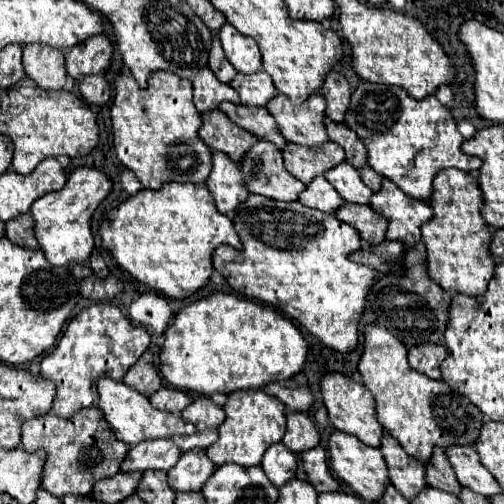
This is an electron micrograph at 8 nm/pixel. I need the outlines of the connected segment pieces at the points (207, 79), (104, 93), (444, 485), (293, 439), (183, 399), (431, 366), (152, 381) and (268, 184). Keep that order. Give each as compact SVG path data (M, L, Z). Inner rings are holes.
M200 68L198 74L192 78L192 86L194 86L194 106L198 108L198 112L208 112L224 100L236 104L240 102L240 98L236 98L236 92L228 84L222 84L212 74L210 68Z
M102 74L84 76L78 82L78 90L88 104L106 104L112 96L112 90L110 90L110 86L108 86L108 82L104 80Z
M434 448L430 460L426 462L426 482L428 482L428 486L448 490L450 494L456 494L456 490L460 490L460 482L456 480L454 470L450 468L448 460L444 458L442 448Z
M288 412L286 420L288 420L288 428L286 428L286 434L282 438L282 444L290 452L302 454L302 452L318 446L320 434L318 434L318 428L316 428L314 420L308 414Z
M162 386L150 398L150 402L152 402L154 408L160 408L160 410L166 410L166 412L172 412L172 414L180 414L192 402L192 398L186 392L182 392L182 390Z
M418 344L408 350L408 362L410 362L412 370L438 380L440 362L446 358L446 354L448 352L444 352L444 348L440 344Z
M138 360L122 378L122 382L134 390L138 390L140 394L144 394L146 398L150 398L160 386L162 386L162 376L154 370L154 366L146 360Z
M256 140L238 162L238 168L252 194L290 202L304 190L304 182L292 178L292 174L284 170L282 152L268 140Z

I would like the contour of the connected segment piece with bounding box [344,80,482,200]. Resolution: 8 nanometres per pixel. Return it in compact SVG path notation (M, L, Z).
M360 82L352 92L350 106L344 114L344 124L358 134L368 150L368 166L380 176L390 178L400 190L412 194L416 200L428 200L432 194L432 178L442 168L458 168L464 172L476 172L482 164L476 156L466 156L460 146L460 136L452 114L436 96L422 100L410 98L400 86Z

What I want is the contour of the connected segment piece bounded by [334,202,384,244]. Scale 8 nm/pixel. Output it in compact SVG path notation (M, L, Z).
M342 204L336 212L336 218L350 224L360 232L362 242L366 244L380 244L384 240L384 218L376 218L372 208L366 204Z

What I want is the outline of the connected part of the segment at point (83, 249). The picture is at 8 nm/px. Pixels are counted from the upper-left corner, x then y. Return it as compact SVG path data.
M76 168L68 176L62 190L48 192L32 204L30 214L34 218L34 234L40 244L40 250L44 252L46 260L52 266L64 266L68 262L82 264L88 260L94 248L90 218L92 218L92 212L98 208L98 204L106 198L110 188L112 188L112 182L102 172L94 168Z

